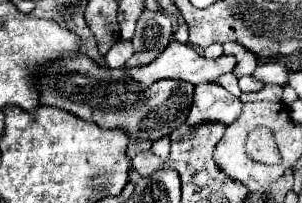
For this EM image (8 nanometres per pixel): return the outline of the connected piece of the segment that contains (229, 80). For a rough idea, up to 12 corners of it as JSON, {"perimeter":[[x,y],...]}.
{"perimeter":[[225,73],[217,79],[229,93],[235,97],[241,95],[237,77],[233,73]]}

